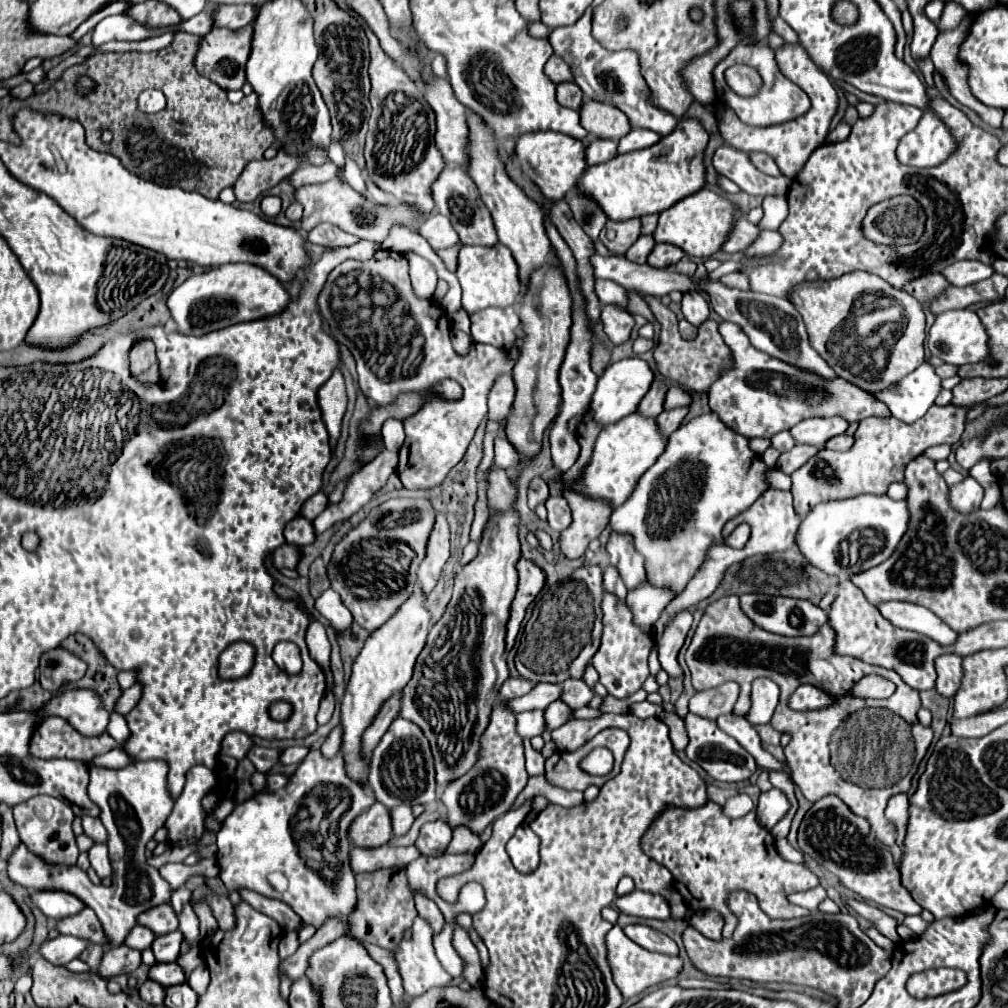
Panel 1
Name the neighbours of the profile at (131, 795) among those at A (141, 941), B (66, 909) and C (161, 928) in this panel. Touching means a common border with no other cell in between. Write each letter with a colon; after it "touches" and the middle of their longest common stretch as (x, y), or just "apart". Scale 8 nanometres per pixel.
A: touches (129, 932)
B: touches (66, 892)
C: touches (150, 908)

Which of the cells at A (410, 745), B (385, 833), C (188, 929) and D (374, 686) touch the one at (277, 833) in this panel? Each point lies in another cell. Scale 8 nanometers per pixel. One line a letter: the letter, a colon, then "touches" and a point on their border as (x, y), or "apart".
A: touches (371, 793)
B: touches (354, 819)
C: apart
D: touches (348, 775)

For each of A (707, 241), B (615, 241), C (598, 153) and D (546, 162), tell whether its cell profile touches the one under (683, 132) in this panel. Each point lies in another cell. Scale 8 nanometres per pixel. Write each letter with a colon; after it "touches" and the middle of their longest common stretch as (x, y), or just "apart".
A: touches (682, 199)
B: touches (623, 220)
C: touches (602, 162)
D: touches (580, 177)

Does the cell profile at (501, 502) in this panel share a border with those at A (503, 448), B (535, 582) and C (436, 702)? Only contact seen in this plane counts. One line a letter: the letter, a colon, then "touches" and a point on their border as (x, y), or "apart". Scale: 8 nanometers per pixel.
A: touches (501, 466)
B: apart
C: touches (503, 509)

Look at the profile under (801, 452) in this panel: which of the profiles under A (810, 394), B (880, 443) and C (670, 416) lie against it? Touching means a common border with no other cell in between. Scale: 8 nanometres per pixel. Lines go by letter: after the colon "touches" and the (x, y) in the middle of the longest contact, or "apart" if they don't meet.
A: apart
B: touches (806, 462)
C: apart

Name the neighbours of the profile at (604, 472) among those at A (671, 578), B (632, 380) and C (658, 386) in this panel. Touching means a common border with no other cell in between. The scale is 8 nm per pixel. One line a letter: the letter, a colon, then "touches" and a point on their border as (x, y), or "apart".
A: touches (642, 474)
B: touches (620, 418)
C: touches (646, 416)

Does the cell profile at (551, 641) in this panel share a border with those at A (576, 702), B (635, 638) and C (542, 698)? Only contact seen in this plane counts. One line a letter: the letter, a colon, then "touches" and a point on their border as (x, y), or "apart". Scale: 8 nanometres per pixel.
A: touches (571, 678)
B: touches (601, 628)
C: touches (548, 682)

